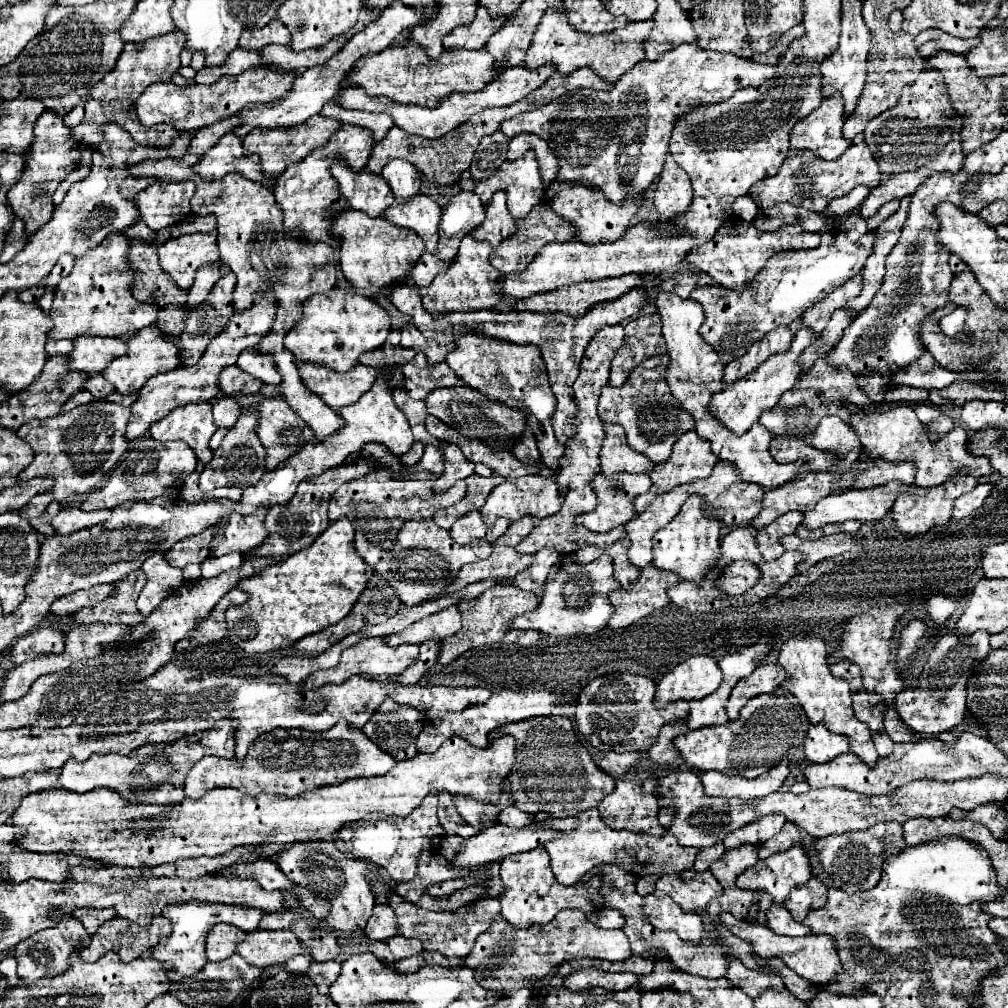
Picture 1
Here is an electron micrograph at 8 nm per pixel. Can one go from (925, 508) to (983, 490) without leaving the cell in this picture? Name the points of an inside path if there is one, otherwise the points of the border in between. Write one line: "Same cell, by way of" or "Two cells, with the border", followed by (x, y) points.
Two cells, with the border (951, 519), (955, 501), (960, 496), (962, 496), (962, 494), (972, 492), (972, 490), (974, 490), (974, 488), (976, 488), (976, 486), (978, 485)

